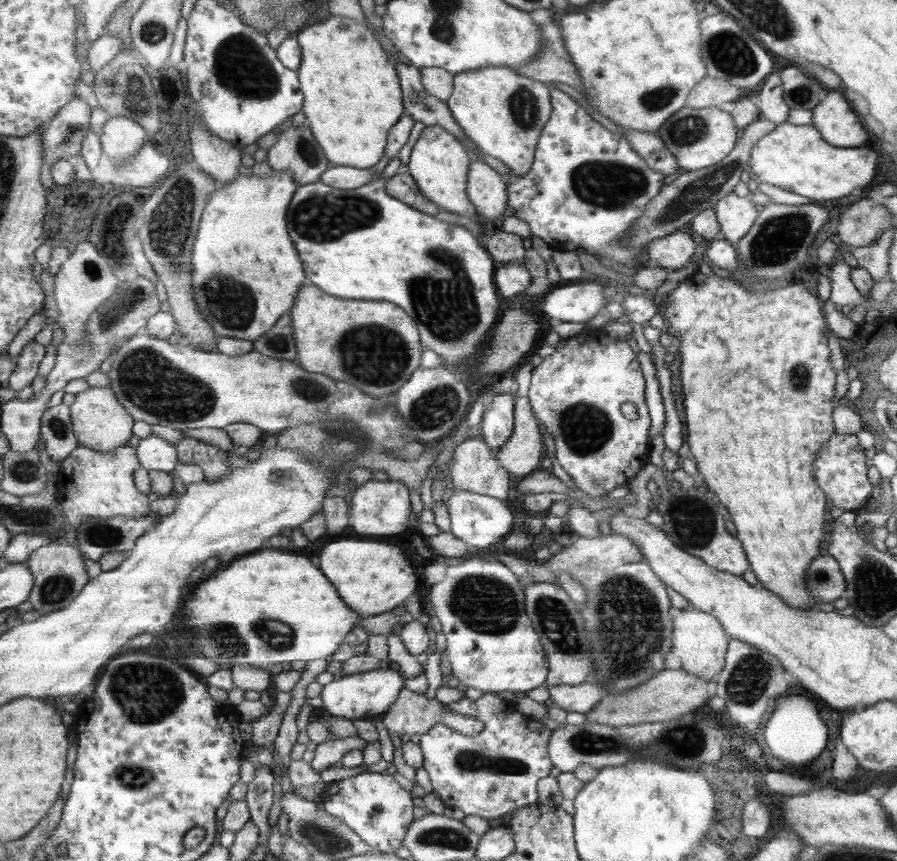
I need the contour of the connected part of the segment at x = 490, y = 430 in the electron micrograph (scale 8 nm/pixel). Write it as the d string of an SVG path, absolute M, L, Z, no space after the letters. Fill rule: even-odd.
M499 392L484 415L480 434L488 448L493 452L500 450L513 431L515 400L512 394Z

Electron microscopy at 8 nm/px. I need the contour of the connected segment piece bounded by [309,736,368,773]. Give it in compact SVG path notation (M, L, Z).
M332 736L326 742L318 744L314 750L314 760L310 762L310 767L316 772L322 772L332 767L346 755L350 750L364 750L368 742L366 739L358 737L334 737Z

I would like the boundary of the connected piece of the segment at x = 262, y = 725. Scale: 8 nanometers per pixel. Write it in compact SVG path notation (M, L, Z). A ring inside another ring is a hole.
M280 692L276 694L270 713L260 717L260 719L251 722L252 742L256 747L269 749L275 742L279 732L284 714L290 705L290 692Z

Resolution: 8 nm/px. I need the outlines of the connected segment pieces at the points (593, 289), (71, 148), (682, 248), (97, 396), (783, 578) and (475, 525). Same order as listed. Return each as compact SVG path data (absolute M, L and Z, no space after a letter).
M588 278L588 283L584 284L569 284L565 286L552 286L552 288L545 293L546 297L542 302L542 312L550 318L556 320L563 320L564 322L582 322L587 324L592 320L596 314L601 313L605 308L605 290L600 284L592 282Z
M75 94L41 132L43 158L48 166L62 158L69 160L80 152L90 124L91 108Z
M675 231L663 238L652 240L647 245L647 256L650 260L656 260L661 269L678 271L691 262L696 248L696 242L690 234Z
M89 387L75 395L74 402L69 406L73 433L80 444L92 450L106 452L127 444L133 436L133 418L118 402L114 391L107 387Z
M696 273L689 276L684 282L678 284L671 294L668 294L668 305L663 304L661 314L668 323L674 346L671 354L679 353L682 365L680 376L682 390L684 390L684 412L686 412L686 430L688 430L688 446L690 457L696 460L699 470L699 479L714 493L714 497L724 504L736 526L737 539L742 543L744 552L749 560L749 569L757 576L761 588L765 588L777 594L788 606L802 610L812 609L815 596L808 590L805 583L805 574L814 557L819 555L820 542L824 538L824 512L826 512L826 498L816 482L812 465L815 454L828 442L835 433L833 423L833 396L836 372L831 367L830 346L828 340L828 328L822 312L823 301L814 297L802 284L791 284L786 288L762 292L762 294L747 291L740 284L735 284L732 279L720 278L720 276L703 276Z
M454 491L448 500L444 500L450 514L451 533L469 544L473 548L493 547L503 536L506 536L515 522L517 516L512 513L499 498L477 494L468 491Z

